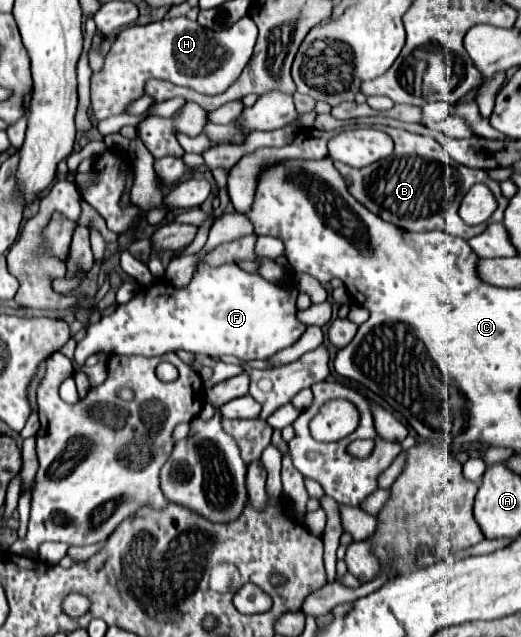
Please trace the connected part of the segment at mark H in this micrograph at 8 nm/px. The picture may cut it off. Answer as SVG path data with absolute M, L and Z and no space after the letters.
M185 16L145 26L127 26L111 44L103 70L91 76L91 122L127 114L129 104L143 96L145 84L151 78L161 78L207 96L223 94L247 66L255 40L257 26L251 18L243 18L233 28L221 32L207 30Z

